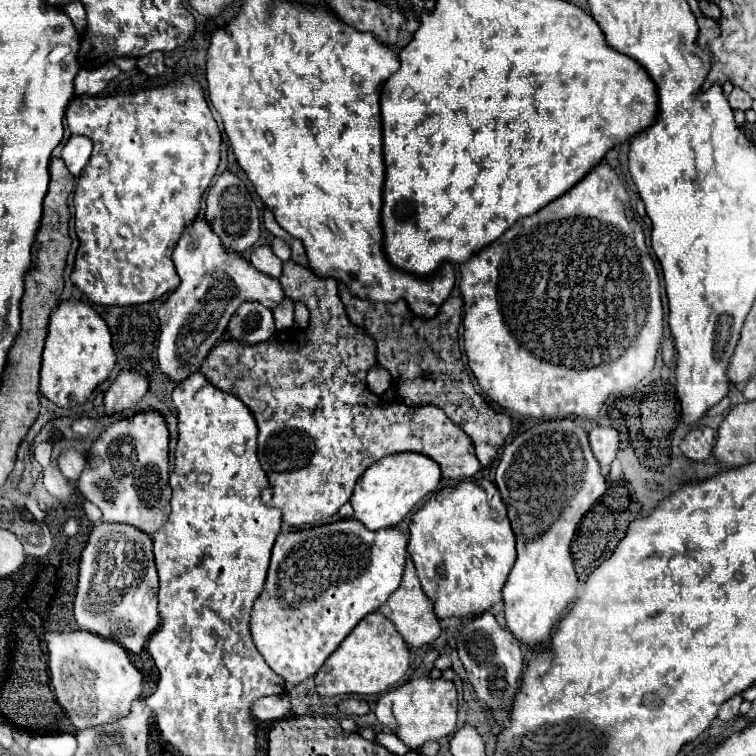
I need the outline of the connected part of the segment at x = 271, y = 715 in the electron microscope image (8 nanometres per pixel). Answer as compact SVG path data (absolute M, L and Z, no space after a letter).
M276 694L276 696L266 696L260 698L260 702L256 702L256 706L252 708L252 714L258 720L282 720L284 716L290 716L292 712L292 702L288 694Z

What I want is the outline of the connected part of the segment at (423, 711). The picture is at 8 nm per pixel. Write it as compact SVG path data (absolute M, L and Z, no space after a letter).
M428 676L410 680L396 690L390 690L380 696L374 708L380 724L390 728L410 750L422 748L426 742L440 740L452 736L456 732L456 716L458 716L458 690L452 682L438 678L432 680Z

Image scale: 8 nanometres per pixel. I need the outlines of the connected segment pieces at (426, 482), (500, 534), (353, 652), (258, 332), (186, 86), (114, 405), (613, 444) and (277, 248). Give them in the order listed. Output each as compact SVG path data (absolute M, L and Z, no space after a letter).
M400 452L400 454L390 454L374 462L366 474L362 474L356 482L354 494L352 494L352 508L354 508L354 518L360 520L368 530L380 530L380 528L394 528L402 522L406 514L414 510L414 506L424 500L428 494L436 492L438 484L442 480L442 470L440 466L416 452Z
M464 480L454 486L446 486L420 506L410 518L408 554L416 564L422 590L434 604L438 618L476 618L502 600L502 588L516 560L514 534L506 516L506 506L500 500L500 492L488 480Z
M372 612L352 634L336 648L336 654L324 662L316 674L316 690L320 696L336 694L380 694L394 686L410 666L410 652L394 624L382 614Z
M244 302L228 324L232 338L242 342L264 342L274 334L274 316L260 302Z
M190 76L164 90L140 90L124 96L76 96L66 110L66 124L72 134L88 136L94 144L90 162L80 174L74 208L80 248L72 282L88 294L94 304L134 306L152 302L180 284L172 252L180 234L200 210L200 200L220 164L220 130L200 84Z
M122 370L104 394L106 416L112 416L128 408L136 408L146 392L148 392L148 380L142 374Z
M596 426L588 434L590 434L592 452L594 452L596 460L600 462L600 466L610 464L616 458L616 450L618 450L618 442L620 442L618 432L612 426L608 426L608 428Z
M275 237L270 244L274 254L276 254L276 256L280 256L282 260L288 260L288 258L291 257L289 245L282 239Z

